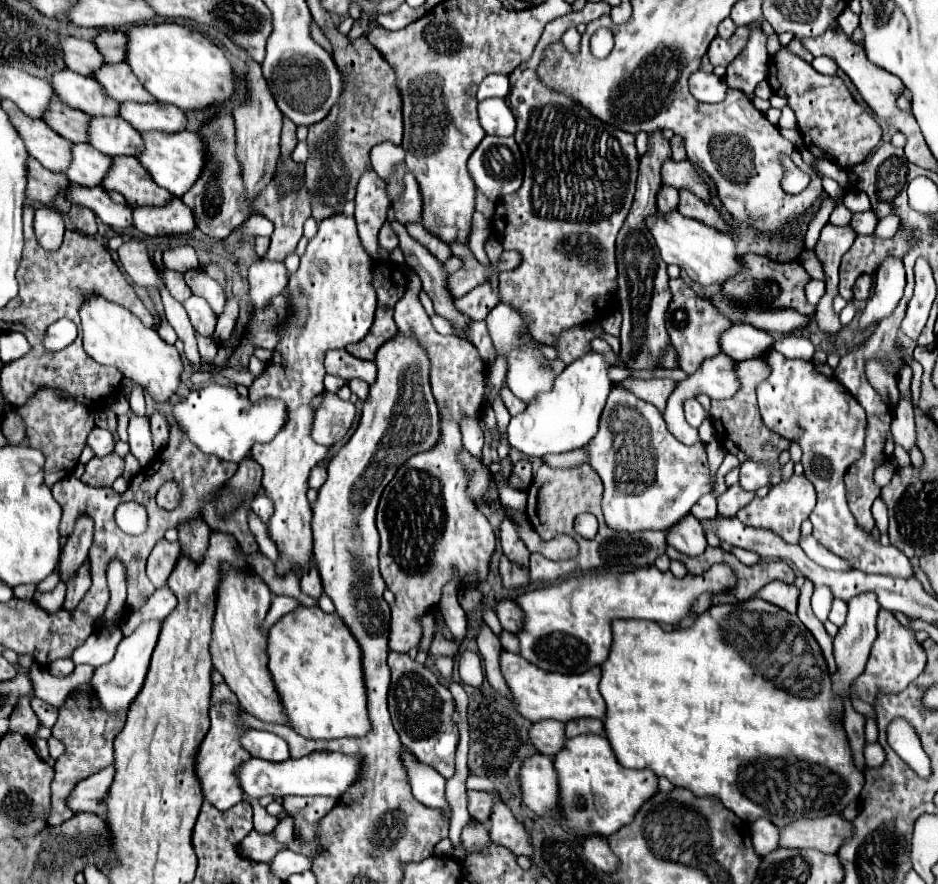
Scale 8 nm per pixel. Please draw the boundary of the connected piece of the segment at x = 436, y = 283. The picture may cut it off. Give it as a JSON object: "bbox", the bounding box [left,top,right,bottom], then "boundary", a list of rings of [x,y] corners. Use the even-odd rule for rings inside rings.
{"bbox":[390,222,470,328],"boundary":[[[390,222],[394,232],[400,238],[400,248],[406,256],[406,262],[410,262],[410,266],[414,266],[414,272],[420,276],[422,280],[422,288],[426,290],[426,294],[430,296],[430,300],[434,302],[434,310],[436,314],[444,316],[446,320],[450,320],[454,326],[464,328],[470,318],[458,314],[458,310],[454,308],[454,300],[450,298],[448,290],[446,290],[446,274],[440,266],[440,262],[428,252],[428,248],[424,248],[418,240],[414,240],[406,226],[400,222]]]}

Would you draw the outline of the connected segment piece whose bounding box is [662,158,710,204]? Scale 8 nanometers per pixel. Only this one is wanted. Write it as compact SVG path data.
M672 158L664 162L662 166L662 182L670 184L674 188L686 188L690 192L694 192L698 198L702 198L704 202L710 204L710 192L708 186L702 182L702 178L696 174L694 166L688 160L682 162L674 162Z

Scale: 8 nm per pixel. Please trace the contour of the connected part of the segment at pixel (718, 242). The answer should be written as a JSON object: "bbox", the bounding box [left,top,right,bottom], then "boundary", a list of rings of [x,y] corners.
{"bbox":[646,210,740,286],"boundary":[[[658,210],[656,214],[646,218],[646,226],[656,240],[658,250],[662,252],[662,260],[666,264],[680,266],[682,270],[686,270],[686,274],[692,280],[700,282],[702,286],[724,284],[728,278],[732,278],[740,270],[740,262],[738,262],[732,238],[728,234],[714,230],[712,226],[706,226],[704,222],[686,218],[678,210],[670,214],[662,214]]]}

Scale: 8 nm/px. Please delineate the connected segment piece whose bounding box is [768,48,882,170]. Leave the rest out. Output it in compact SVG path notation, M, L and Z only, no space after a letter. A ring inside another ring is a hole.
M780 48L780 52L770 58L768 82L778 96L788 100L788 106L796 114L804 146L814 156L828 158L846 170L850 166L856 166L858 162L864 162L866 156L878 146L882 138L882 128L854 100L842 78L818 74L808 62L794 56L786 48Z

